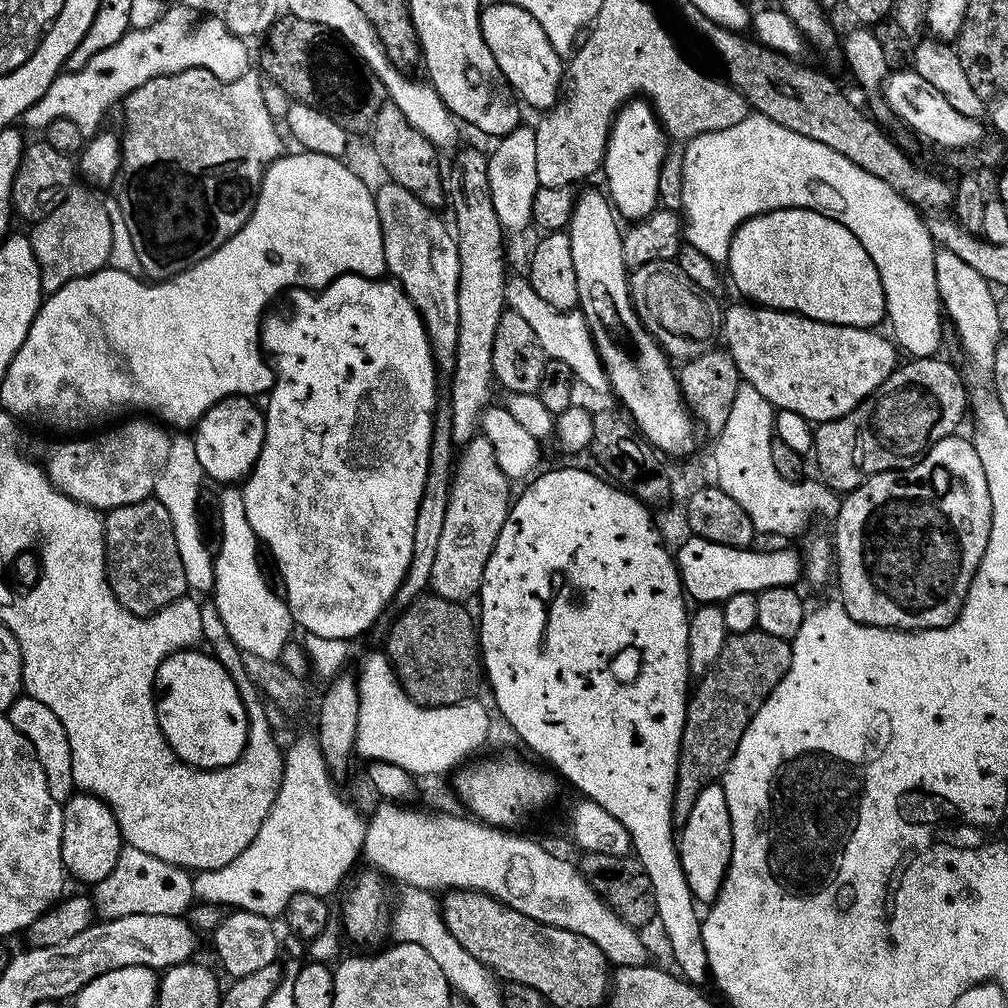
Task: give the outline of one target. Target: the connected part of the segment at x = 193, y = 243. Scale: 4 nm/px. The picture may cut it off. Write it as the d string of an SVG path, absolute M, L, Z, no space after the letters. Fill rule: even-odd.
M187 68L181 72L150 78L150 82L138 86L129 96L124 97L124 134L119 137L120 170L114 183L114 191L116 190L116 200L120 203L119 219L124 220L126 227L130 229L130 239L134 242L134 251L138 253L140 270L145 277L153 281L168 280L180 272L185 272L197 260L214 254L214 250L218 250L218 246L238 234L238 230L242 230L242 226L250 218L260 193L264 169L279 160L282 155L280 132L276 129L276 120L272 117L271 110L268 109L268 100L264 97L264 88L260 85L259 78L261 79L255 71L249 70L233 80L220 80L210 74L210 70Z

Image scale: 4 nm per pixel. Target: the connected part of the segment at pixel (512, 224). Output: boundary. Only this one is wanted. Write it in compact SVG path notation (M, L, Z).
M521 126L510 134L499 137L495 141L496 149L487 153L490 202L494 202L494 214L498 214L498 222L509 233L520 232L532 224L534 194L541 188L534 163L535 141L535 127Z

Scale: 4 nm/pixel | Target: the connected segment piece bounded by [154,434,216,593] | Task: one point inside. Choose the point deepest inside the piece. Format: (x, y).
(178, 484)

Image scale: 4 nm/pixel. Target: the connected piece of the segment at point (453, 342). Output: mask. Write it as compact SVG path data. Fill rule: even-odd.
M384 182L384 185L374 192L376 198L376 209L378 210L378 222L382 226L382 246L384 247L384 267L387 275L399 284L400 289L410 298L410 302L414 302L414 306L418 310L418 314L422 318L424 328L428 331L428 340L432 344L432 354L438 365L439 371L444 374L451 373L454 362L456 361L456 347L458 346L458 278L460 277L460 255L456 249L456 237L442 221L436 217L437 213L428 205L423 204L414 194L410 194L410 190L406 190L406 186L398 186L391 182Z

